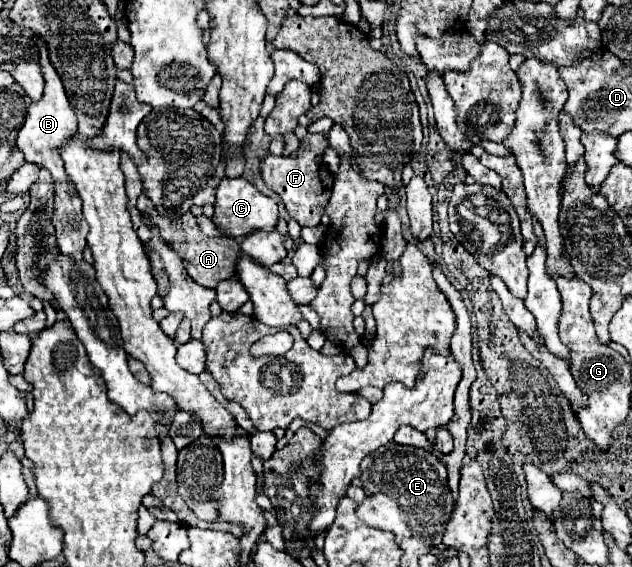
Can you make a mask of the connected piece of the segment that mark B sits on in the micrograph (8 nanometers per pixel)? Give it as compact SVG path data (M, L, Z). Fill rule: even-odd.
M38 40L39 64L42 64L42 72L44 72L44 80L46 80L46 88L44 88L44 96L38 102L32 102L28 108L28 116L24 126L18 132L16 144L18 148L24 152L26 160L32 160L34 164L38 164L40 168L46 168L52 176L54 184L62 184L68 182L68 176L64 172L64 162L60 158L58 146L70 142L76 132L78 132L78 122L76 122L76 114L70 108L68 96L64 92L64 86L60 82L60 76L56 74L56 70L52 68L50 60L48 60L48 49L44 46L42 40Z

